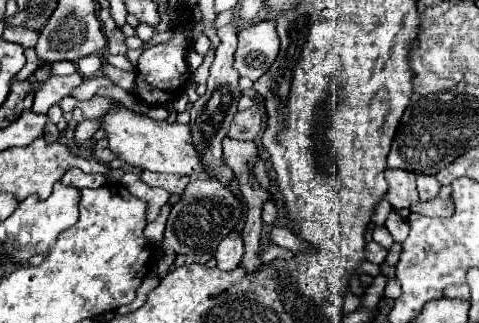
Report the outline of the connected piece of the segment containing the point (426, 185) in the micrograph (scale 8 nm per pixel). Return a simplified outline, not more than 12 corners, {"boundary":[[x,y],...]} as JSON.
{"boundary":[[417,174],[421,200],[437,196],[441,184],[434,175]]}

